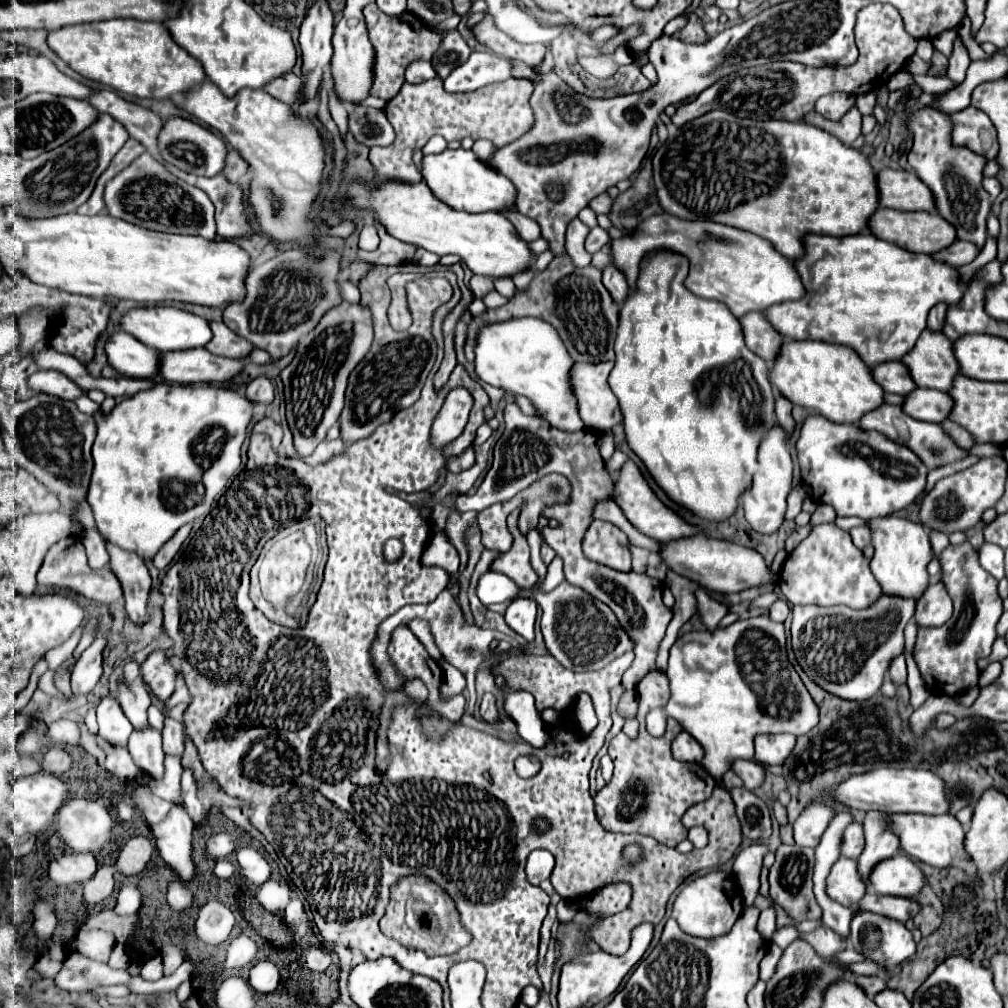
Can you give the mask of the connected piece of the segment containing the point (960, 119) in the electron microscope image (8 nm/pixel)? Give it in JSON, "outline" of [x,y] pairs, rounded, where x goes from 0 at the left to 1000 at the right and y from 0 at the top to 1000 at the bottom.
{"outline":[[[960,106],[956,110],[942,114],[946,122],[944,138],[948,144],[958,144],[964,150],[976,154],[978,158],[986,158],[990,152],[990,138],[988,126],[984,124],[982,116],[972,108]]]}

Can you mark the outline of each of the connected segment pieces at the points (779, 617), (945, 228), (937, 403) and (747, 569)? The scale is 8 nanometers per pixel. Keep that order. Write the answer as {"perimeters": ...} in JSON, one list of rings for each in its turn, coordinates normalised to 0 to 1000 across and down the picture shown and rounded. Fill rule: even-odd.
{"perimeters":[[[[770,596],[766,602],[764,602],[764,614],[766,616],[772,616],[772,618],[778,618],[780,612],[782,612],[782,602],[778,596]]],[[[871,207],[865,217],[863,217],[863,229],[867,229],[869,235],[883,239],[887,243],[893,243],[899,249],[907,249],[907,251],[921,251],[927,253],[935,247],[938,247],[938,243],[946,241],[950,235],[946,231],[946,225],[931,211],[917,211],[917,209],[909,209],[909,211],[895,211],[895,209],[887,209],[887,207]]],[[[907,386],[903,392],[899,392],[895,406],[897,410],[901,410],[911,418],[933,422],[938,416],[942,416],[942,406],[946,406],[946,398],[940,390],[935,390],[935,388]]],[[[688,531],[683,535],[659,539],[655,551],[661,557],[663,564],[669,564],[671,568],[694,578],[696,582],[714,588],[734,588],[744,582],[770,580],[774,576],[770,568],[764,568],[764,563],[760,561],[758,553],[752,547],[730,541],[726,537],[706,535],[700,531]]]]}

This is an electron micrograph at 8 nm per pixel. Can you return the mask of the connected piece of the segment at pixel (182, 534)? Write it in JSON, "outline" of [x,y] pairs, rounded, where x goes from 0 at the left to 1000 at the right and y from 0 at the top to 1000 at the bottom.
{"outline":[[[187,519],[187,521],[183,521],[181,525],[177,525],[177,529],[165,539],[165,541],[161,541],[161,545],[153,551],[153,563],[155,564],[163,564],[163,563],[167,563],[167,559],[173,555],[173,551],[177,549],[177,545],[179,545],[179,541],[183,539],[183,535],[187,533],[187,529],[188,529],[188,525],[190,525],[190,521]]]}

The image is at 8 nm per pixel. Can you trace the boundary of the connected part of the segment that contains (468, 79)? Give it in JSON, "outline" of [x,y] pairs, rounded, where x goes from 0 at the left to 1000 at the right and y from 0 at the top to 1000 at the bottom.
{"outline":[[[468,53],[458,66],[450,68],[440,78],[440,88],[444,92],[470,90],[474,86],[500,80],[504,76],[506,76],[506,64],[502,63],[502,59],[490,53]]]}

